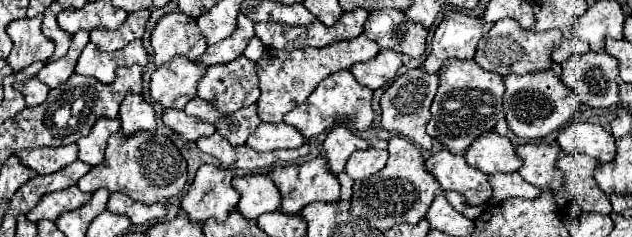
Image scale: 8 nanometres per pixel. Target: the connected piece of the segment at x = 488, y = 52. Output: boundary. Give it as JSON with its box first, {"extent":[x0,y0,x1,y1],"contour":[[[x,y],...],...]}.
{"extent":[474,20,560,76],"contour":[[[498,20],[492,30],[478,42],[478,50],[474,60],[478,62],[478,66],[482,66],[484,70],[496,72],[500,76],[508,76],[508,74],[528,74],[528,72],[536,72],[536,70],[544,70],[552,66],[550,60],[550,52],[552,48],[558,44],[560,40],[560,32],[548,30],[548,32],[534,32],[534,30],[522,30],[518,26],[516,20]]]}

